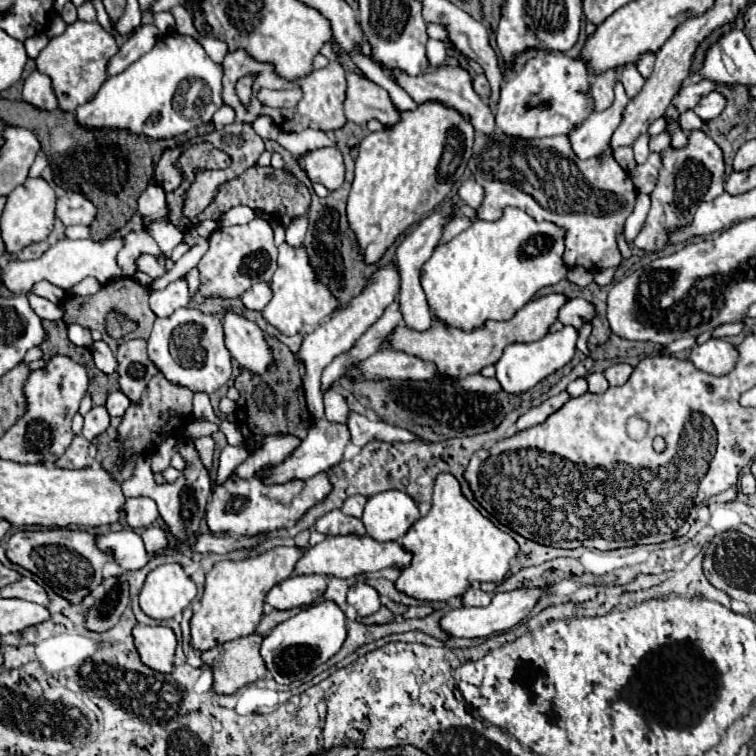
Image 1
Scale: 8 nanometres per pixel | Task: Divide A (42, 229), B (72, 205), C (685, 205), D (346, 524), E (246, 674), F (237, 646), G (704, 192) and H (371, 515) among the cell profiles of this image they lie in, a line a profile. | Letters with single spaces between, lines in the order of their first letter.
A
B
C G
D
E F
H

